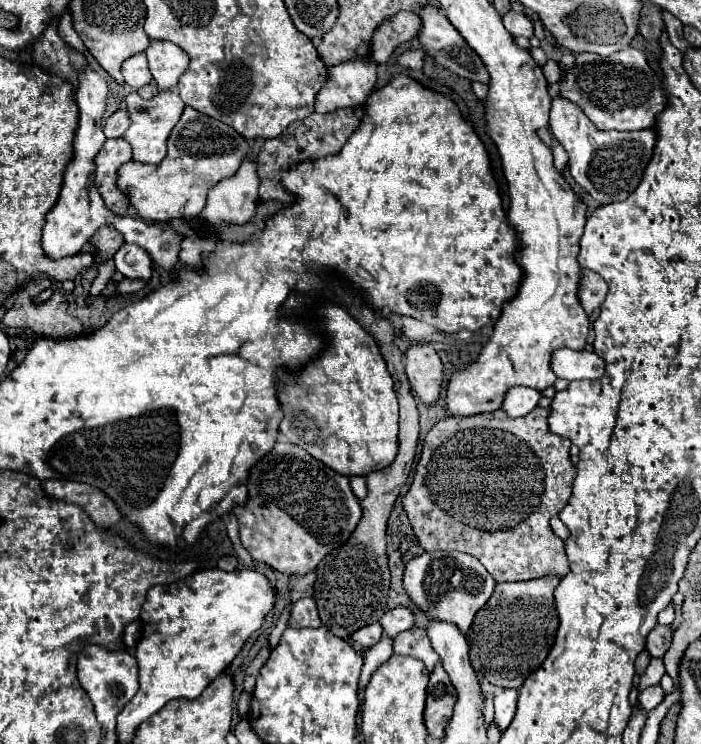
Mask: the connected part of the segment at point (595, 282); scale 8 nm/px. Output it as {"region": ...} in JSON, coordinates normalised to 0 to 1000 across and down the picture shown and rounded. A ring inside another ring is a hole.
{"region":[[[829,360],[829,376],[826,376],[826,406],[837,422],[843,422],[849,414],[860,409],[866,398],[866,382],[863,376],[846,366]]]}

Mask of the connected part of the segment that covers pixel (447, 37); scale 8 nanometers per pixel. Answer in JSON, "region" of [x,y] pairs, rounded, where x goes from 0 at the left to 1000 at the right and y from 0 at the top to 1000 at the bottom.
{"region":[[[603,8],[598,13],[598,22],[603,27],[603,38],[598,43],[598,54],[601,54],[601,65],[606,67],[606,73],[612,73],[623,86],[641,91],[643,97],[649,97],[649,99],[655,99],[660,105],[669,105],[675,110],[698,110],[698,97],[692,94],[692,86],[686,83],[686,78],[680,78],[680,73],[660,54],[660,48],[646,38],[646,32],[638,27],[638,22],[632,19],[629,11]]]}

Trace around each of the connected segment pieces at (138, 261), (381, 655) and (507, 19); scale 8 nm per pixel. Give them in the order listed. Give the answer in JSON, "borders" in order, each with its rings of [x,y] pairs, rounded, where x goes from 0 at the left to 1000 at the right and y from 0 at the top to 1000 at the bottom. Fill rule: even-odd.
{"borders":[[[[175,328],[164,344],[167,363],[187,376],[213,376],[215,374],[215,347],[195,328]]],[[[553,855],[546,856],[535,868],[519,878],[519,892],[514,906],[509,931],[514,946],[519,942],[521,926],[531,906],[561,879],[561,859]]],[[[732,13],[718,22],[718,32],[720,32],[720,38],[723,38],[732,48],[757,51],[757,48],[763,46],[757,27],[755,27],[749,19],[738,19],[738,16],[732,16]]]]}

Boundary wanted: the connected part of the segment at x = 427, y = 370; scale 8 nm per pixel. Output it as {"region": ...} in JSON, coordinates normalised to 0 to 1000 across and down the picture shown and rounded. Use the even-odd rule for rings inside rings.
{"region":[[[612,462],[586,465],[578,473],[578,503],[603,543],[621,543],[632,516],[632,487]]]}

